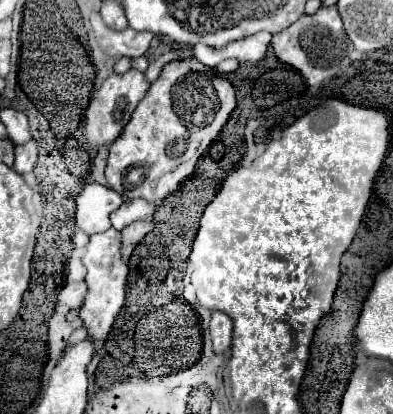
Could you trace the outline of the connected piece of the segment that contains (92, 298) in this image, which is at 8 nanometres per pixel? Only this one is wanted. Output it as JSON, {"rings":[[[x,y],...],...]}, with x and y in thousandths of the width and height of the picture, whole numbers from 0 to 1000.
{"rings":[[[277,548],[272,558],[226,572],[226,587],[221,587],[216,616],[211,616],[211,640],[221,645],[216,684],[226,688],[226,708],[216,717],[201,766],[221,785],[226,814],[242,824],[242,843],[252,843],[257,829],[267,824],[267,814],[272,814],[272,804],[318,727],[318,679],[323,679],[328,645],[308,626],[303,597],[308,597],[308,563],[288,548]]]}

